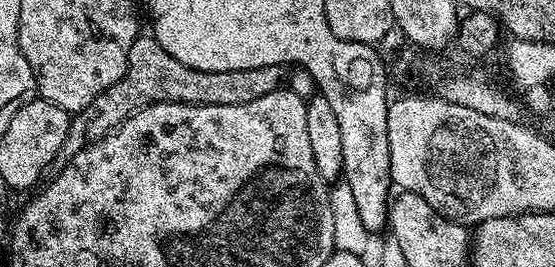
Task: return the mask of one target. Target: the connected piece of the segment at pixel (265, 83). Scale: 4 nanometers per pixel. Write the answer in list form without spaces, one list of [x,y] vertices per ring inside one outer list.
[[[151,34],[138,35],[135,42],[131,42],[131,50],[127,54],[127,70],[115,86],[108,88],[91,106],[87,106],[82,112],[76,113],[69,121],[67,138],[59,150],[59,154],[52,163],[54,169],[60,170],[64,164],[69,162],[79,150],[83,150],[88,144],[93,144],[97,140],[102,140],[108,132],[118,128],[120,124],[133,116],[140,108],[146,108],[152,104],[198,104],[199,106],[243,106],[243,102],[256,102],[258,98],[264,98],[267,94],[278,91],[282,87],[281,79],[285,76],[286,69],[282,65],[275,66],[255,66],[255,70],[195,70],[191,66],[183,66]]]

